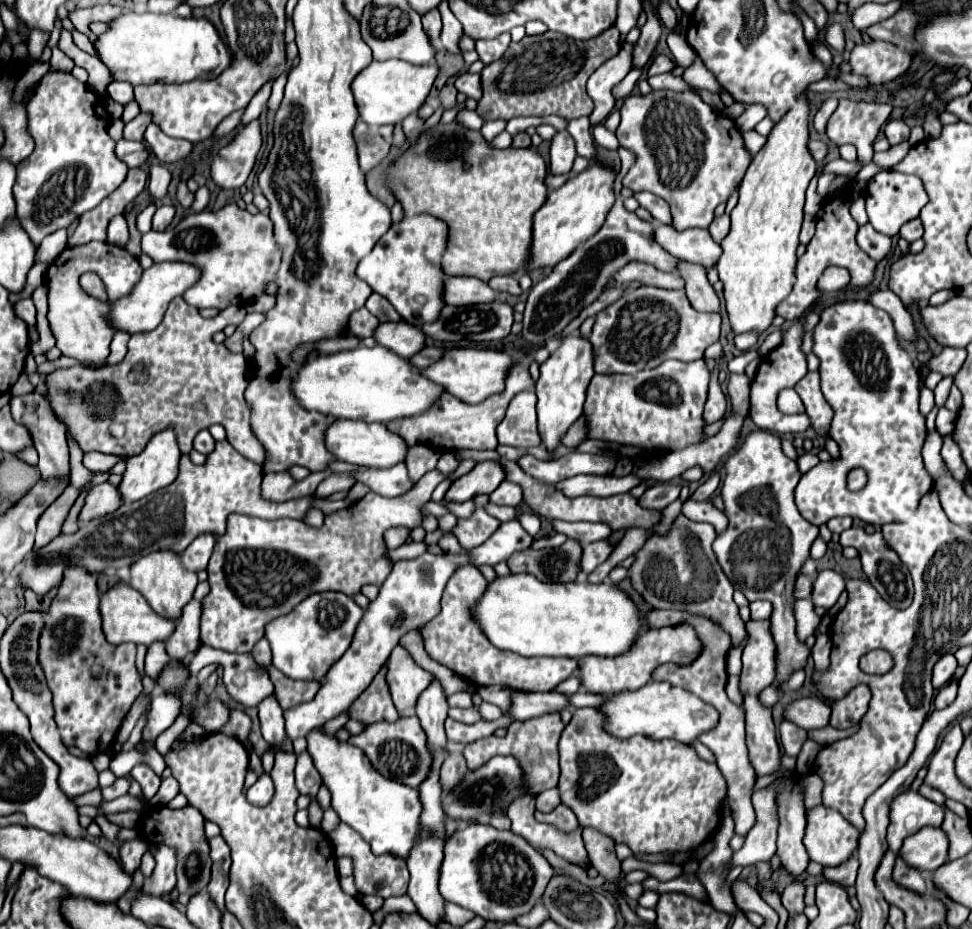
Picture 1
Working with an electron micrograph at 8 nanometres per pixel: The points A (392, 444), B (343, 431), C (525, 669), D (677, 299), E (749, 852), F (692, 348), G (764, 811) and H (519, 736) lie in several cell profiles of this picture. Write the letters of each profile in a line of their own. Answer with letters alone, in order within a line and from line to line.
A B
C
D F
E G
H

